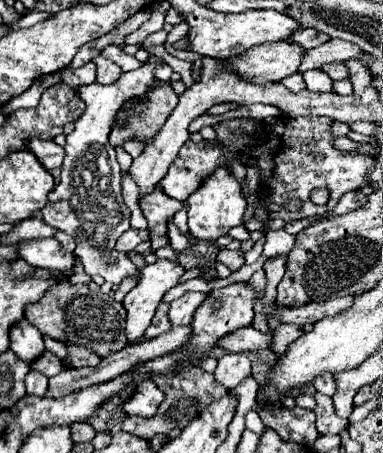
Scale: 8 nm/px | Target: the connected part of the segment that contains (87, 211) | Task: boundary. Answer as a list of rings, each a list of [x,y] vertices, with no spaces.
[[[150,56],[138,70],[124,72],[114,84],[88,84],[80,86],[76,92],[84,100],[86,110],[76,122],[76,130],[66,138],[66,158],[62,164],[60,184],[48,196],[48,204],[42,210],[46,224],[70,234],[78,246],[74,254],[80,258],[88,276],[102,276],[114,286],[122,284],[124,278],[140,278],[140,270],[124,252],[116,252],[116,240],[130,228],[130,210],[122,200],[122,174],[116,160],[116,150],[108,144],[108,132],[112,130],[112,120],[116,108],[124,100],[144,94],[148,86],[156,80],[154,70],[164,66],[158,56]]]

